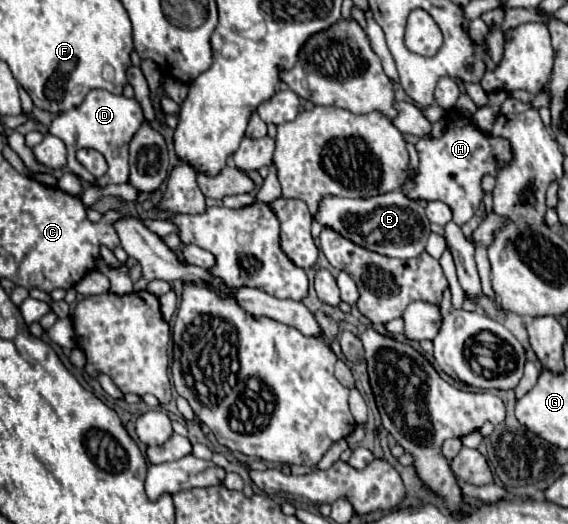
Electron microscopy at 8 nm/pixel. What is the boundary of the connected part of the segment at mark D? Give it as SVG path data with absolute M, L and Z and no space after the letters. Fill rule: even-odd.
M95 89L91 91L85 101L65 113L61 113L59 117L53 119L49 131L59 137L65 145L67 145L67 169L71 173L75 173L77 177L81 177L83 181L97 185L97 187L105 187L105 185L119 185L119 183L127 183L129 181L129 163L127 163L127 151L129 151L129 143L135 135L135 131L141 127L141 123L145 121L141 105L135 99L127 99L123 95L113 95L109 91L101 91ZM83 147L91 147L99 153L105 155L107 163L109 163L109 171L95 179L75 157L77 149Z

